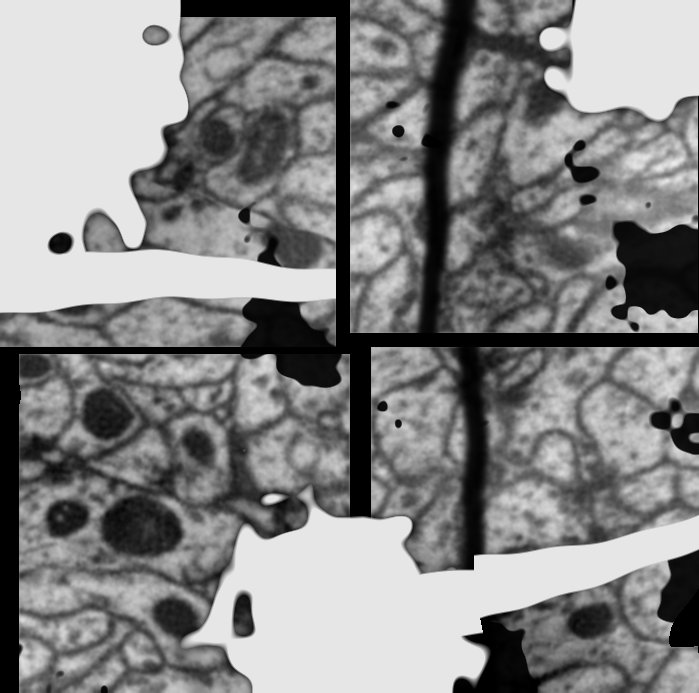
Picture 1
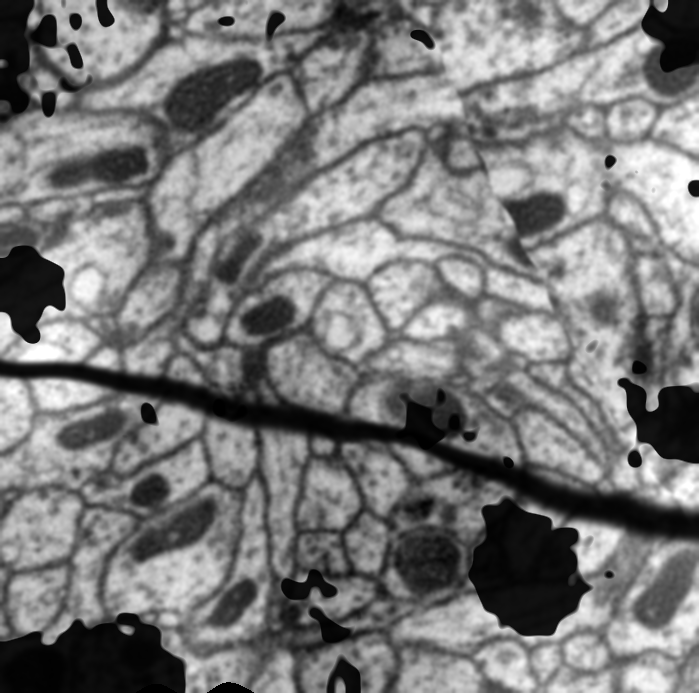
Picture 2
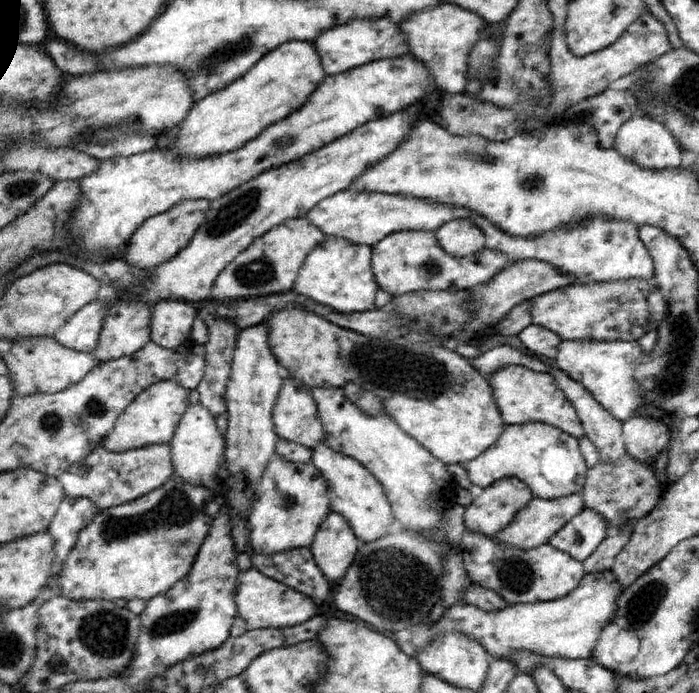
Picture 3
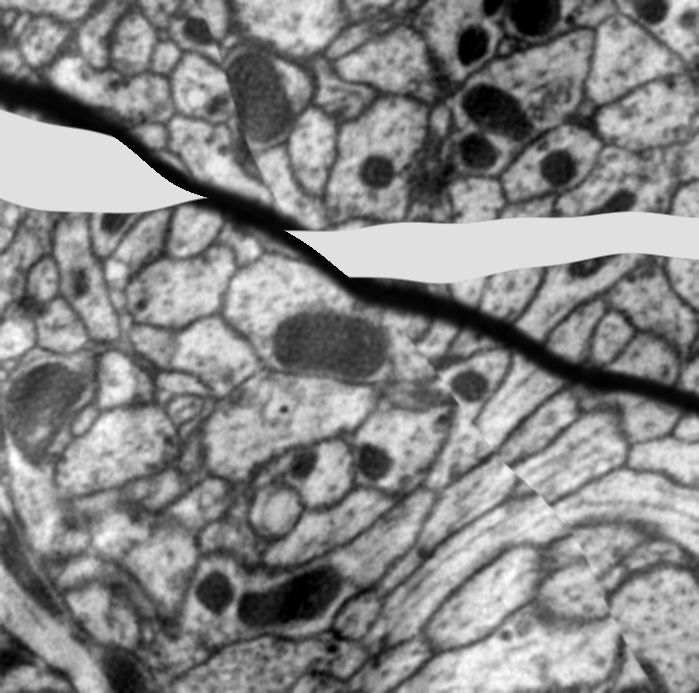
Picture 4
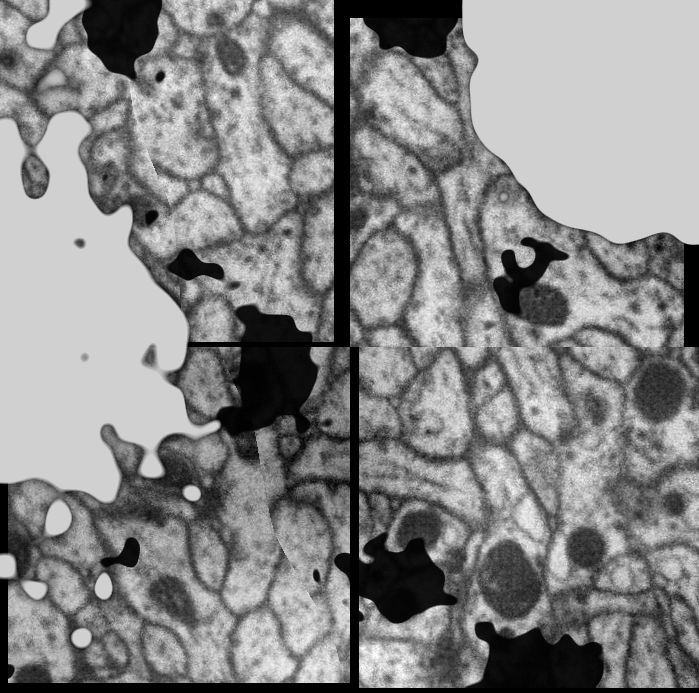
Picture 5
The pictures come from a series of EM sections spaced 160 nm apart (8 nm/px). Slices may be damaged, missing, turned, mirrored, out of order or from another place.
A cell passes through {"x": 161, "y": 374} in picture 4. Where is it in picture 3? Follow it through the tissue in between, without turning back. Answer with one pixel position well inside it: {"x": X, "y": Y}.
{"x": 488, "y": 361}

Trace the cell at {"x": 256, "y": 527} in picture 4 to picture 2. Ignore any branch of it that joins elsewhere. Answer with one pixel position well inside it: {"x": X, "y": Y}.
{"x": 464, "y": 278}

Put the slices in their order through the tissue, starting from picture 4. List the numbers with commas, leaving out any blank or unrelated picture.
4, 3, 2, 1, 5

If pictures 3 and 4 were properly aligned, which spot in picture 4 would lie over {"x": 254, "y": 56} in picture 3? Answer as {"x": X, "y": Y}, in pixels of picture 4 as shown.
{"x": 510, "y": 624}

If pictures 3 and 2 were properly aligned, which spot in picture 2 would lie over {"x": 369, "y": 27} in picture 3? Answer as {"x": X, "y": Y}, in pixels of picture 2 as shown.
{"x": 357, "y": 54}

